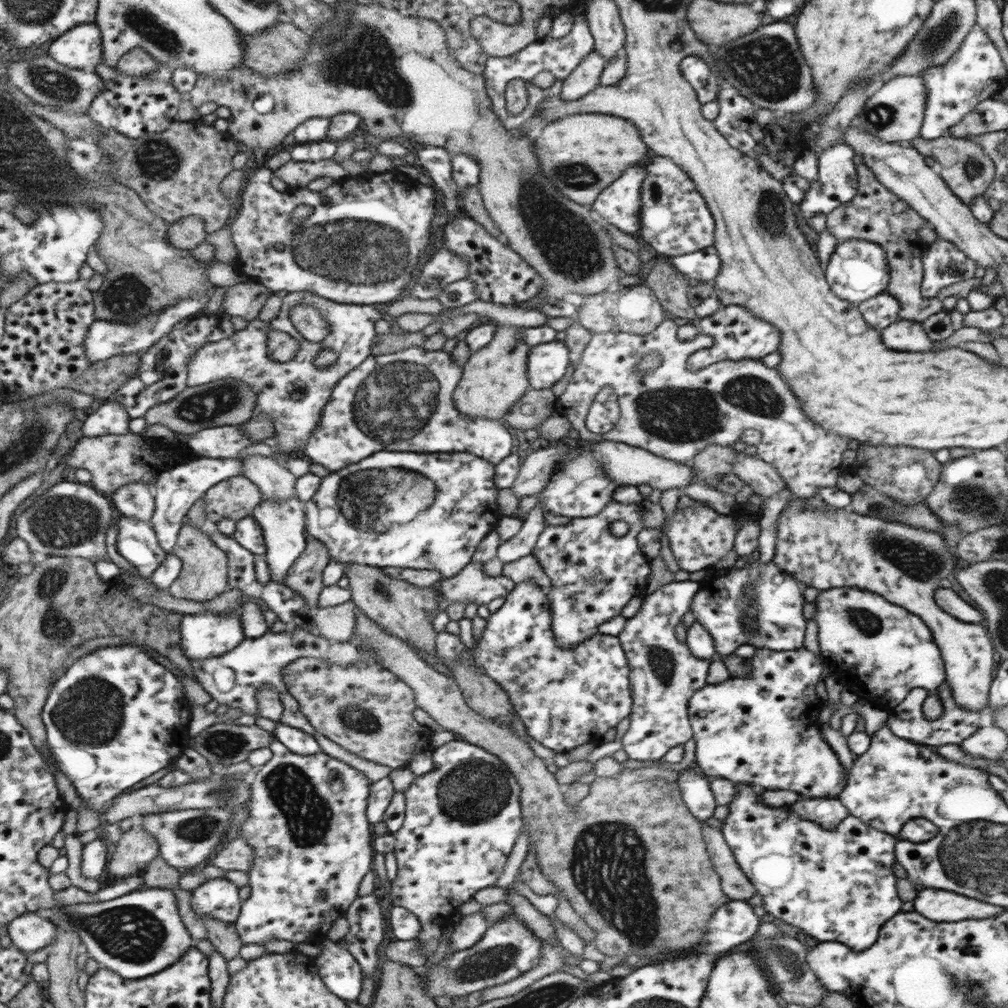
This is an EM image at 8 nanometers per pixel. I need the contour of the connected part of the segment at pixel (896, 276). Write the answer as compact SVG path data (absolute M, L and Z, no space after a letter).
M861 161L856 162L856 179L858 185L855 198L849 200L849 203L841 204L840 207L829 212L829 215L825 215L826 229L835 237L836 242L856 238L875 241L881 245L887 255L891 275L884 292L888 292L899 303L898 317L901 320L920 323L928 316L943 310L938 299L923 298L920 293L922 279L920 256L926 243L920 240L916 230L927 225L927 222L887 190L875 178L871 169Z

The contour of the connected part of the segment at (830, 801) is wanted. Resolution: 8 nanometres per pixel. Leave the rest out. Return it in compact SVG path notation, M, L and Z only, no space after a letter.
M798 798L787 806L788 812L803 820L813 822L825 831L833 831L835 826L848 814L847 809L835 798Z

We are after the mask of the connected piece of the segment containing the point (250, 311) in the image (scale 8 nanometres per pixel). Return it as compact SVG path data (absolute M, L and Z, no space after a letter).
M255 281L227 286L227 288L224 302L225 314L232 318L246 319L248 322L259 318L263 307L274 293L264 284Z

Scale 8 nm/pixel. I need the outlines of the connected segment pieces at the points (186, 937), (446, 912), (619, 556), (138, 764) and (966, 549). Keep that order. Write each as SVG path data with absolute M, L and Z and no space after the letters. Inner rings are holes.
M142 887L140 891L136 890L131 894L105 902L72 903L53 908L50 918L61 929L77 931L81 935L82 942L87 946L89 956L104 968L112 969L113 972L129 980L144 979L146 976L156 975L172 967L196 943L179 916L177 894L175 890L170 889Z
M465 740L447 742L431 749L432 770L416 776L404 790L404 818L402 826L391 834L395 839L392 853L397 871L390 880L388 898L392 906L401 906L412 912L420 922L419 941L427 956L437 948L437 939L449 916L460 904L471 899L480 888L492 886L501 874L515 838L519 836L518 781L498 756Z
M612 501L596 515L575 517L565 525L547 525L539 533L532 556L551 584L546 596L551 611L551 633L557 646L570 648L596 635L597 627L615 618L625 602L637 594L637 588L645 586L651 568L643 552L639 552L637 542L631 542L641 528L635 503ZM617 520L628 524L628 531L620 537L608 531L609 524Z
M117 645L101 647L81 657L69 668L67 675L61 677L57 684L54 684L53 691L50 693L48 703L45 705L43 712L44 723L48 729L48 747L58 763L58 768L73 781L83 800L100 814L102 821L106 820L106 816L105 812L100 812L109 800L114 800L127 788L135 786L137 782L141 782L141 780L153 776L155 772L159 772L159 770L163 770L163 768L173 764L175 759L181 756L181 752L190 746L192 736L188 726L191 722L191 704L187 700L187 696L185 696L184 685L181 684L179 679L172 671L167 670L165 666L158 664L143 649L130 645Z
M1001 524L963 535L954 548L954 556L957 556L959 563L964 566L989 559L989 555L998 548L999 540L1004 537L1005 529Z

